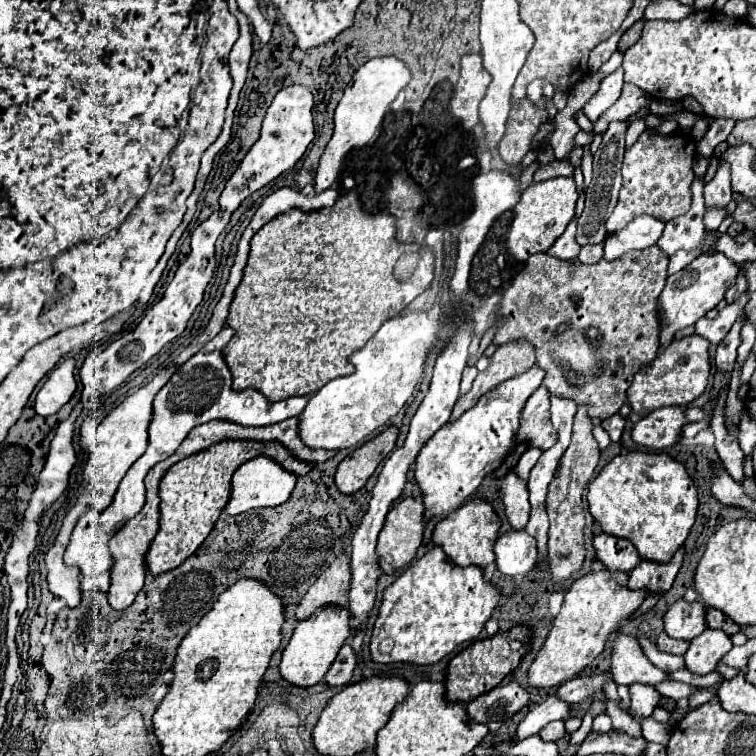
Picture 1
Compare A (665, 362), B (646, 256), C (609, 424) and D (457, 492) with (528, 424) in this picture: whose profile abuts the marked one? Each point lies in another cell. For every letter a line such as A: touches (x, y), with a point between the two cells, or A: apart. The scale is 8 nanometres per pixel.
A: apart
B: touches (546, 388)
C: apart
D: touches (522, 413)

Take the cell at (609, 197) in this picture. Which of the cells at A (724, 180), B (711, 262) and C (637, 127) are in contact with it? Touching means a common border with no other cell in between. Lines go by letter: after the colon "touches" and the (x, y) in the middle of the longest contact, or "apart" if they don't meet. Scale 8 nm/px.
A: apart
B: apart
C: touches (624, 138)

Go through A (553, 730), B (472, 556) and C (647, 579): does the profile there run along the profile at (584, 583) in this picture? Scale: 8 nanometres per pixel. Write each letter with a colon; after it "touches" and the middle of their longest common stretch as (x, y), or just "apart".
A: apart
B: apart
C: touches (633, 588)

